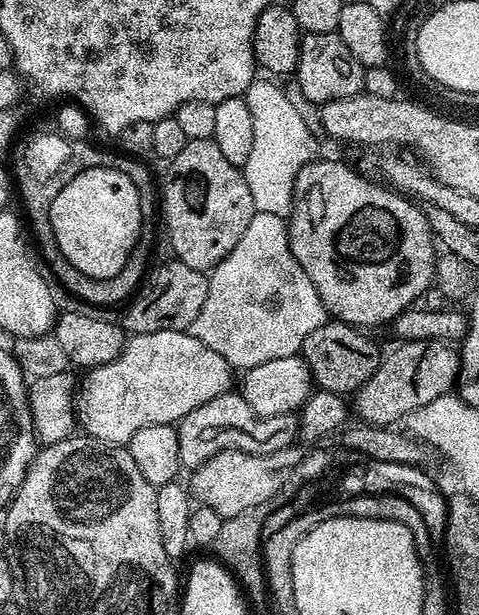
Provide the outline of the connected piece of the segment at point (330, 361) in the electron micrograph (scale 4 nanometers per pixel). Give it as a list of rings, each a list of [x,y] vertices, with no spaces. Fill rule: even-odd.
[[[328,320],[305,336],[305,344],[301,356],[311,373],[312,383],[320,390],[328,390],[344,396],[354,395],[355,391],[377,372],[381,361],[379,346],[370,338],[370,333],[354,326],[346,326],[343,322]]]

